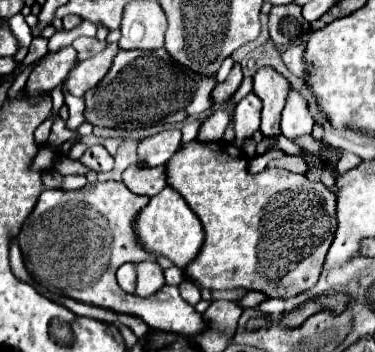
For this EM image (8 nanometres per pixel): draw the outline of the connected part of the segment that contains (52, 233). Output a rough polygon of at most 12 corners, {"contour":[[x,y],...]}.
{"contour":[[123,182],[43,190],[17,236],[57,296],[195,334],[203,318],[165,284],[127,294],[117,264],[151,254],[149,204]]}

